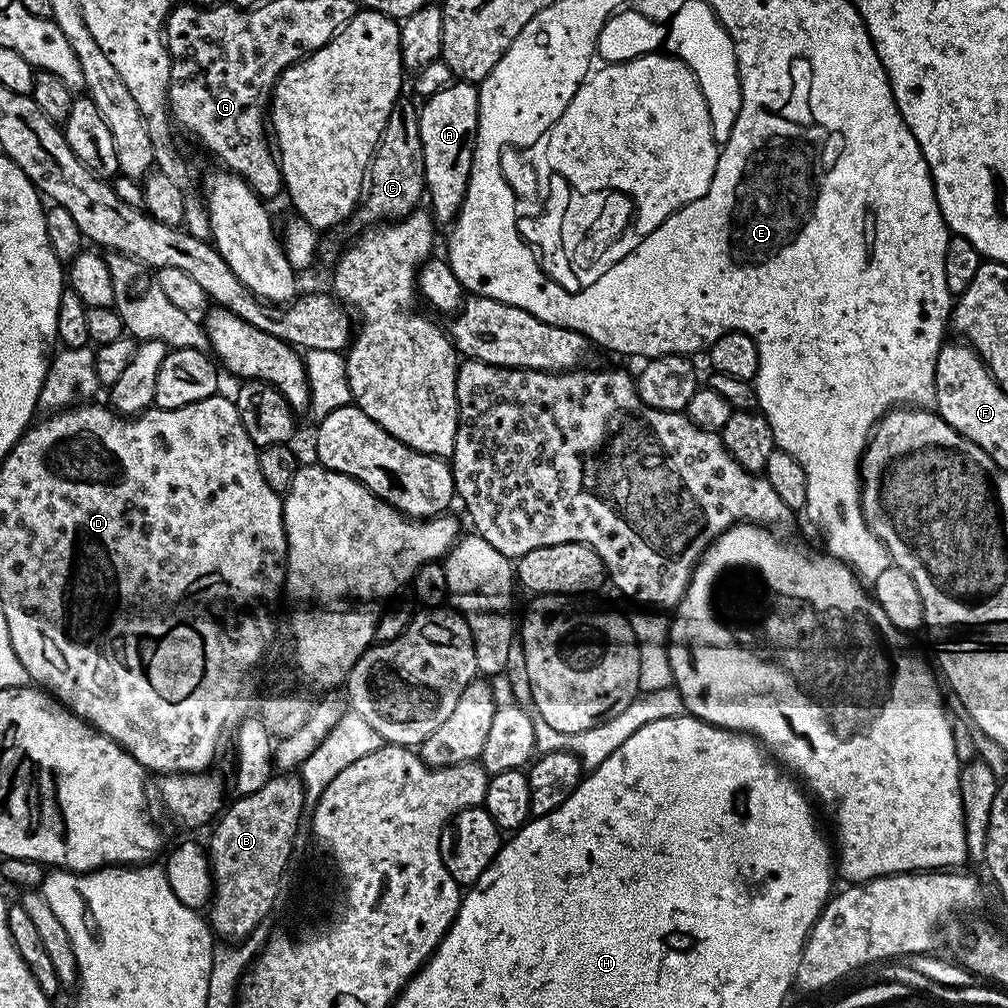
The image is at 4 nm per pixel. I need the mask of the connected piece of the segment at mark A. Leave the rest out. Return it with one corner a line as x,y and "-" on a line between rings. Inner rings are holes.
467,82
447,84
442,90
438,90
438,94
427,97
419,105
426,196
429,201
432,199
430,211
437,225
451,225
460,213
462,198
466,194
470,178
472,151
476,145
479,105
477,85

